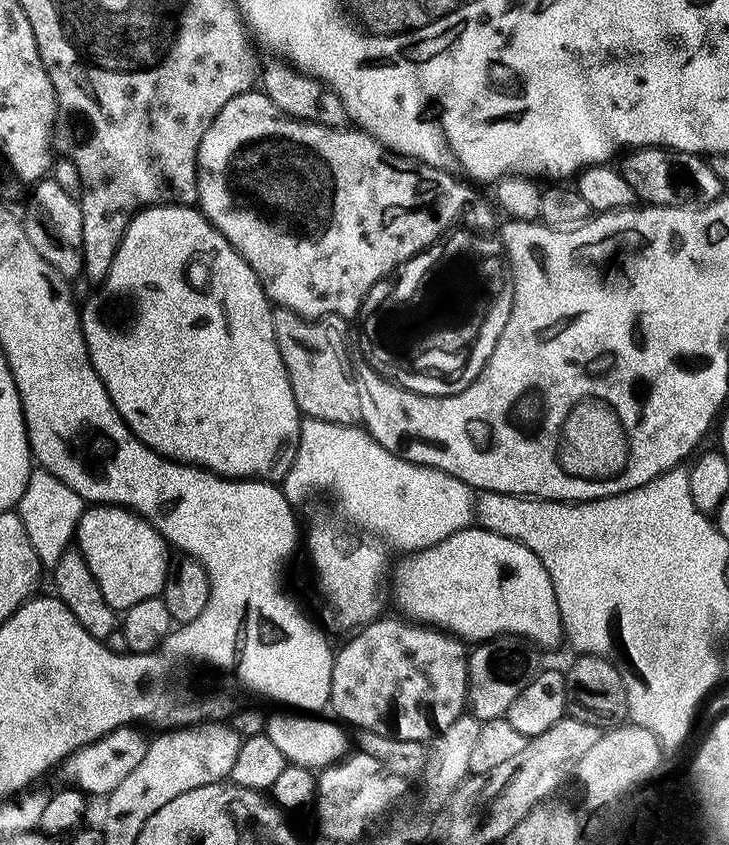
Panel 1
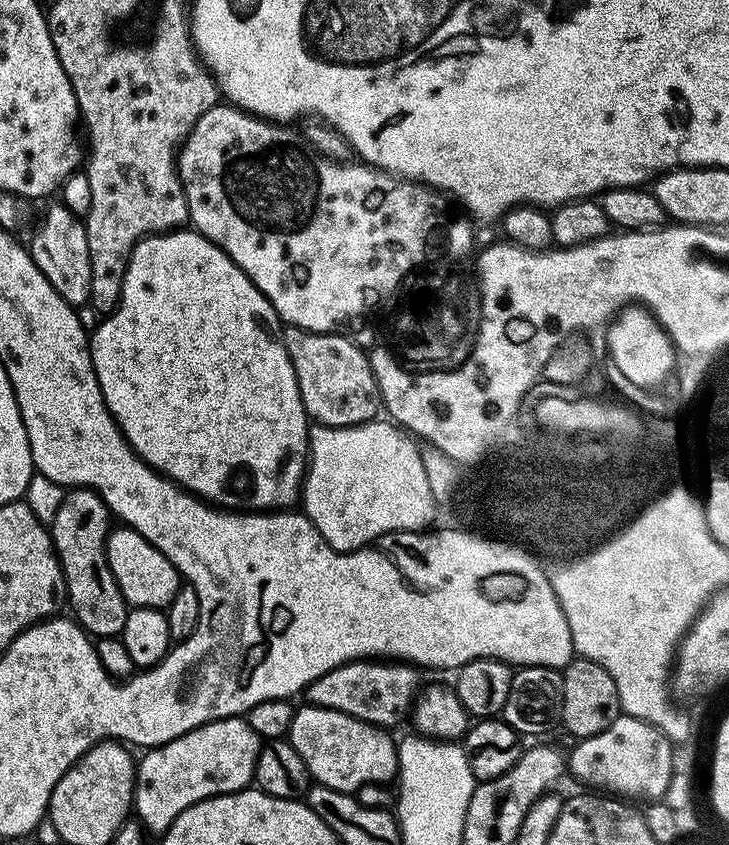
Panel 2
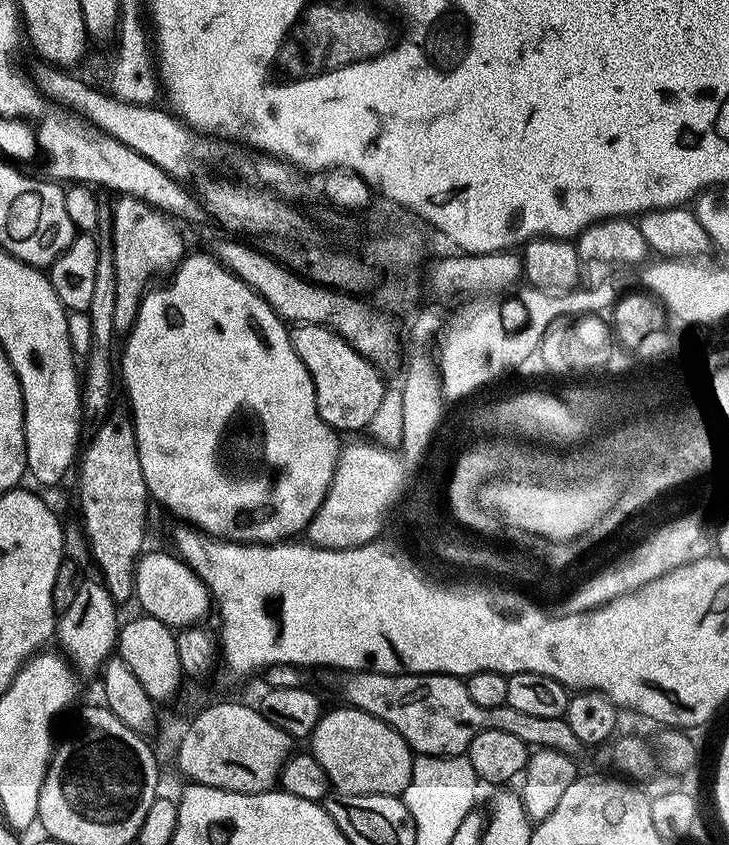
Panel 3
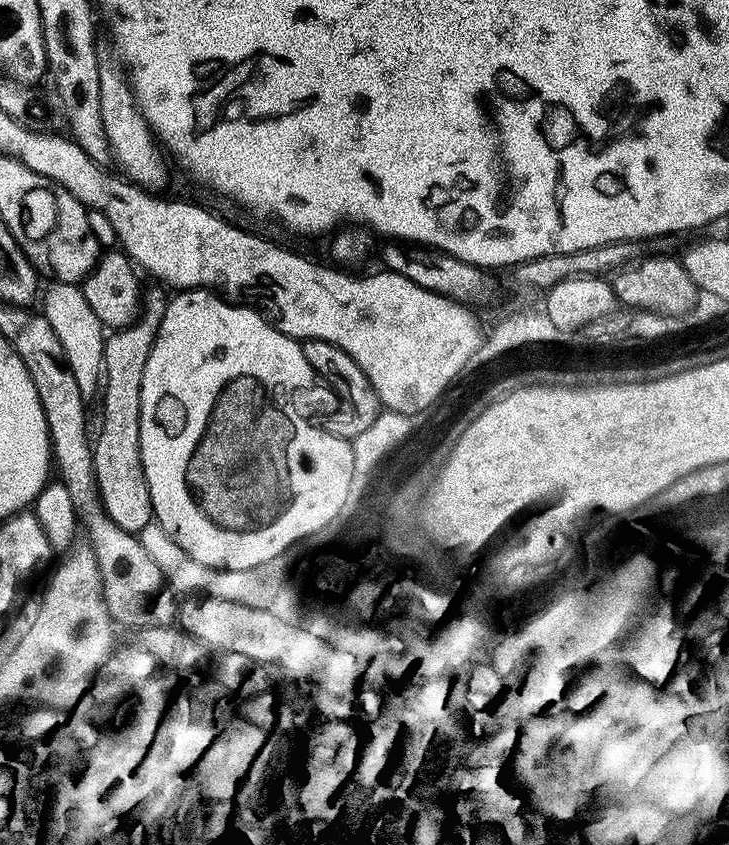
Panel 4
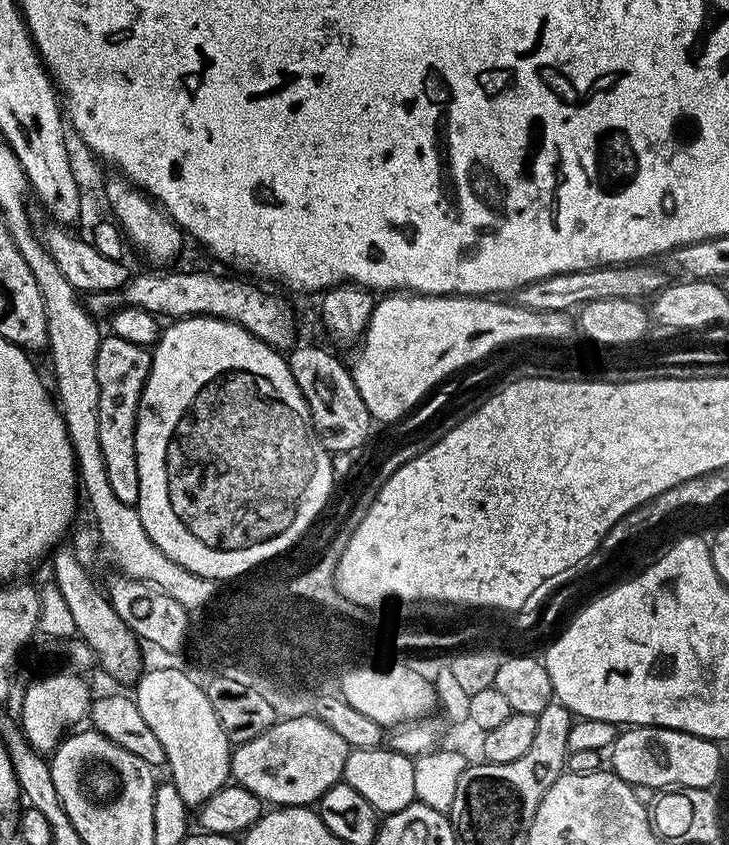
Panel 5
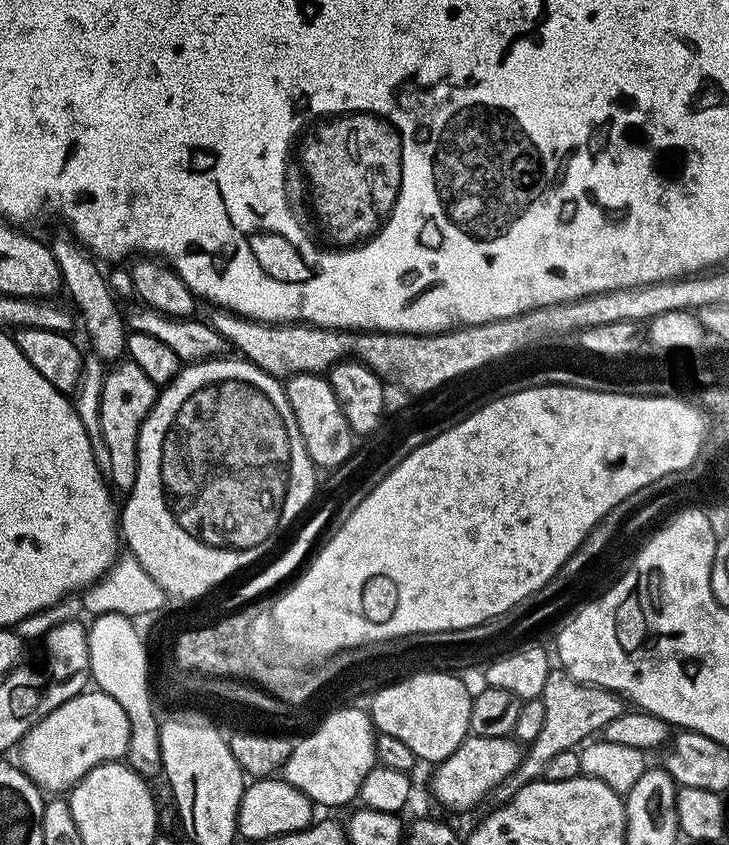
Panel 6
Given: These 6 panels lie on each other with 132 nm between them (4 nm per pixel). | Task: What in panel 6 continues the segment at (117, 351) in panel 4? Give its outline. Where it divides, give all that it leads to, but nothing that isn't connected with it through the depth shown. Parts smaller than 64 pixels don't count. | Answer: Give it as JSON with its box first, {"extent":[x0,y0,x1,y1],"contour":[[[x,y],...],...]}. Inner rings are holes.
{"extent":[100,358,158,493],"contour":[[[127,358],[113,363],[104,373],[102,402],[100,403],[100,421],[102,438],[106,438],[106,447],[110,454],[110,466],[106,470],[107,479],[117,493],[131,492],[136,481],[136,447],[140,437],[140,427],[150,410],[156,405],[158,386],[146,378],[142,366]]]}

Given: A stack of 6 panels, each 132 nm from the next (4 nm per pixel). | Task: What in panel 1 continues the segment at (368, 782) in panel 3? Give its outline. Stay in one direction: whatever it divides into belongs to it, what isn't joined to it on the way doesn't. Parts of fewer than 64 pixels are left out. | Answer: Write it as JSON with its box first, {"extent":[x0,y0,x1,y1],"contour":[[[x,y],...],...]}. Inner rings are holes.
{"extent":[266,710,351,782],"contour":[[[293,710],[269,715],[266,738],[290,762],[293,773],[325,782],[345,770],[351,756],[351,733],[344,723],[327,710]]]}

